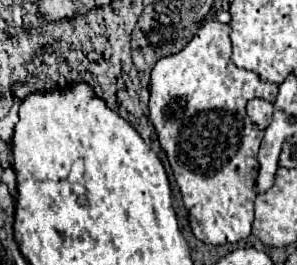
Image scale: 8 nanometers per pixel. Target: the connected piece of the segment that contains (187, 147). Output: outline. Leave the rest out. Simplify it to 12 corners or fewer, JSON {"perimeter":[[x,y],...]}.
{"perimeter":[[205,22],[155,64],[149,120],[191,230],[251,234],[277,84],[231,62]]}

